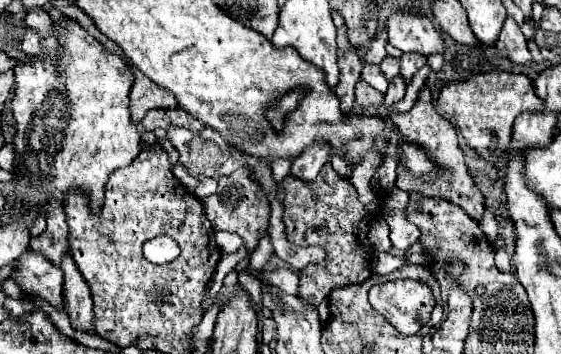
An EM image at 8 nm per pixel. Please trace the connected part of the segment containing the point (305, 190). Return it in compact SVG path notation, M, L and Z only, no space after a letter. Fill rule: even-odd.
M326 163L318 177L312 183L304 183L304 181L296 181L294 177L286 177L284 179L284 189L286 189L286 197L284 197L284 225L286 225L286 235L288 241L300 247L308 247L308 245L320 245L326 249L328 257L322 265L308 265L306 269L300 271L300 297L318 305L322 299L326 299L334 287L344 287L344 285L356 285L366 281L372 275L370 269L370 243L368 243L368 223L370 223L370 213L366 211L366 207L358 201L358 193L354 189L354 185L348 179L342 179L334 169L332 163Z

